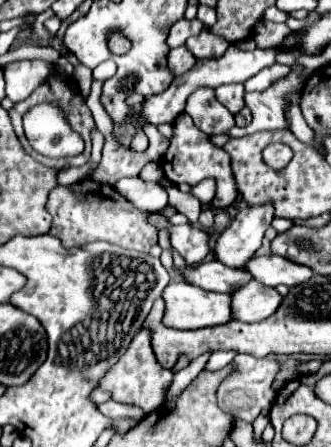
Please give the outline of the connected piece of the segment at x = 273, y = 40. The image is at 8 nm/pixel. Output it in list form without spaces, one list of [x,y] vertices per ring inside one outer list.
[[[267,19],[257,21],[255,29],[253,29],[253,39],[257,43],[257,47],[267,49],[267,47],[277,47],[281,45],[281,41],[291,33],[291,29],[285,23],[273,23]]]

